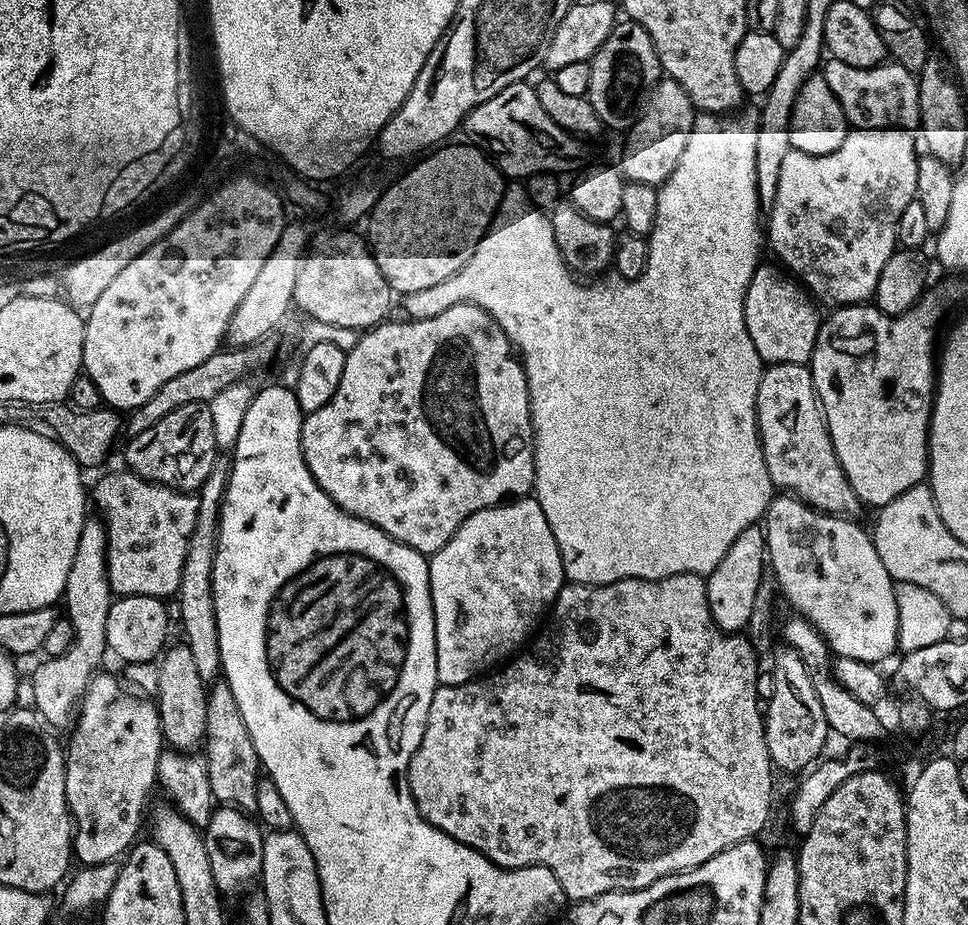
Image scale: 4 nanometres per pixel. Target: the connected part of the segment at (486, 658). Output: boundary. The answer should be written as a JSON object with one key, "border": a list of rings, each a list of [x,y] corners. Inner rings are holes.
{"border":[[[512,498],[507,502],[494,505],[493,508],[483,508],[470,514],[460,523],[458,530],[450,538],[450,542],[446,542],[446,546],[431,553],[428,560],[428,577],[432,591],[432,613],[434,614],[434,630],[436,631],[436,679],[440,684],[464,684],[468,680],[475,680],[481,674],[495,669],[501,662],[507,661],[513,654],[519,653],[525,641],[533,635],[532,627],[536,623],[538,623],[537,625],[541,623],[540,615],[543,612],[545,615],[556,603],[556,595],[566,583],[558,542],[554,542],[550,522],[546,522],[546,514],[542,514],[542,506],[534,498]]]}

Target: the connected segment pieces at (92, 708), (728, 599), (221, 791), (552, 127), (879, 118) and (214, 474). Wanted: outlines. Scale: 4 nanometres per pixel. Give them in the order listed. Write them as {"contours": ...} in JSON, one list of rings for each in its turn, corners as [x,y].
{"contours":[[[[97,674],[92,677],[92,681],[88,683],[88,689],[84,691],[84,696],[80,700],[80,707],[78,709],[78,715],[74,721],[74,727],[71,729],[70,735],[72,737],[69,740],[66,740],[66,802],[68,803],[68,811],[72,814],[72,822],[74,825],[74,831],[72,834],[72,851],[74,853],[75,859],[79,861],[81,865],[90,865],[90,864],[98,864],[98,863],[110,863],[115,861],[117,858],[123,857],[125,853],[131,849],[132,845],[137,843],[138,837],[136,836],[140,832],[140,823],[145,823],[146,820],[146,809],[149,807],[150,799],[148,800],[148,795],[151,794],[152,788],[153,792],[154,789],[157,787],[156,782],[156,771],[158,770],[158,758],[160,757],[162,751],[162,737],[160,735],[160,714],[156,711],[156,705],[153,703],[151,699],[145,698],[143,695],[137,694],[135,691],[129,690],[123,683],[122,685],[119,684],[118,681],[115,680],[112,676],[103,676],[103,674]]],[[[752,524],[730,545],[726,550],[726,558],[714,566],[714,570],[706,577],[706,598],[710,606],[712,621],[724,631],[725,634],[736,634],[746,629],[750,610],[753,609],[754,594],[757,593],[758,584],[762,581],[766,569],[768,543],[764,537],[764,528],[760,524]]],[[[216,682],[208,688],[202,755],[208,763],[213,801],[229,808],[238,808],[242,812],[255,813],[262,765],[254,750],[250,730],[246,730],[246,722],[242,722],[242,710],[238,710],[234,690],[230,690],[227,682]]],[[[523,80],[506,86],[506,90],[498,90],[494,98],[470,110],[462,132],[468,135],[465,136],[467,143],[487,153],[492,163],[508,178],[527,178],[539,172],[561,174],[571,168],[579,169],[585,163],[581,137],[558,126],[554,118],[542,110],[535,87]]],[[[825,59],[822,75],[826,86],[834,90],[838,106],[853,129],[903,128],[912,130],[920,123],[918,110],[918,76],[895,62],[876,64],[873,68],[850,66],[841,60]]],[[[218,462],[210,470],[206,482],[198,489],[198,522],[190,540],[190,550],[186,552],[186,562],[182,566],[180,579],[180,620],[184,623],[183,639],[194,654],[194,662],[204,685],[208,686],[221,675],[220,643],[218,642],[218,622],[214,606],[212,572],[215,570],[216,543],[220,533],[220,507],[224,501],[224,491],[228,485],[229,465]]]]}

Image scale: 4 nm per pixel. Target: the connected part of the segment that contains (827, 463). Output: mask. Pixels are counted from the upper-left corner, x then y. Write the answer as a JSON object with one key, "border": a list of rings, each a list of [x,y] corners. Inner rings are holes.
{"border":[[[769,363],[765,367],[758,382],[756,427],[773,489],[791,494],[819,512],[852,518],[857,515],[856,511],[861,511],[861,502],[838,462],[807,363]]]}

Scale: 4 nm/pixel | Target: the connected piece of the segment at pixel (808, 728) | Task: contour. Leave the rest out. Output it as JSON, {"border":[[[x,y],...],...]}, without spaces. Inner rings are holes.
{"border":[[[787,646],[777,647],[770,660],[774,690],[768,699],[769,712],[763,716],[766,746],[773,769],[800,774],[821,759],[820,751],[830,737],[830,729],[826,714],[822,714],[822,702],[818,702],[818,690],[814,690],[808,667],[802,658],[798,658],[796,651]]]}

